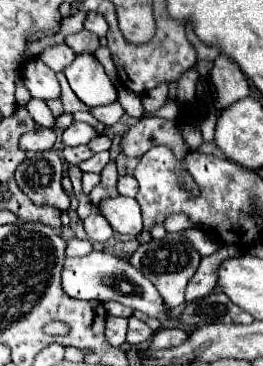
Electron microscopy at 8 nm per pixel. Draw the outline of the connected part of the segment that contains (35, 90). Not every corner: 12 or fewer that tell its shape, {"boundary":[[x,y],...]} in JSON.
{"boundary":[[39,57],[23,67],[31,97],[43,101],[61,93],[55,73]]}

